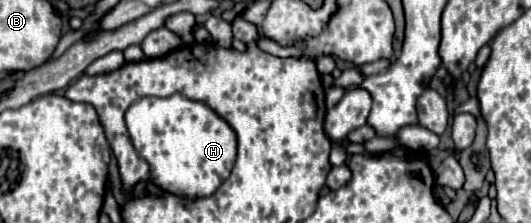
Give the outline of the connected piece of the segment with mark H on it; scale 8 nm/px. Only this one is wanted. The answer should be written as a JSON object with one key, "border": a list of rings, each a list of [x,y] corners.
{"border":[[[174,94],[170,98],[140,98],[126,112],[126,126],[138,154],[150,164],[152,182],[160,188],[182,194],[188,198],[202,198],[214,194],[214,190],[230,176],[236,158],[236,138],[230,126],[222,122],[206,104],[190,102],[188,98]]]}

